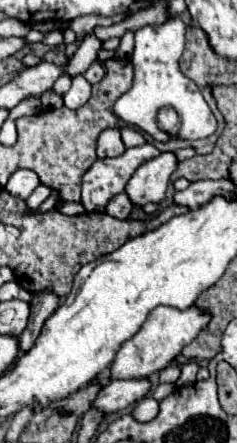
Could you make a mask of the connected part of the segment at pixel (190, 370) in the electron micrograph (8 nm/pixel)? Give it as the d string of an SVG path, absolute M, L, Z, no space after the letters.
M194 362L184 364L184 366L182 366L182 374L180 374L180 378L176 380L176 388L194 384L194 382L196 382L196 372L198 372L198 364L194 364Z

